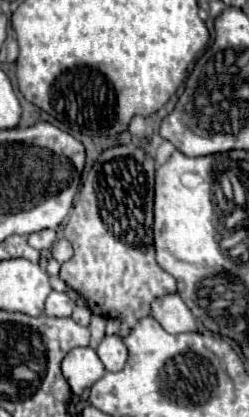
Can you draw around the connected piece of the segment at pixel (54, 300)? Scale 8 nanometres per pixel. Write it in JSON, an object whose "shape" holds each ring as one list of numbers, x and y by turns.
{"shape":[[51,292,45,302,45,314,47,316,71,316,75,308,75,302,65,292]]}

